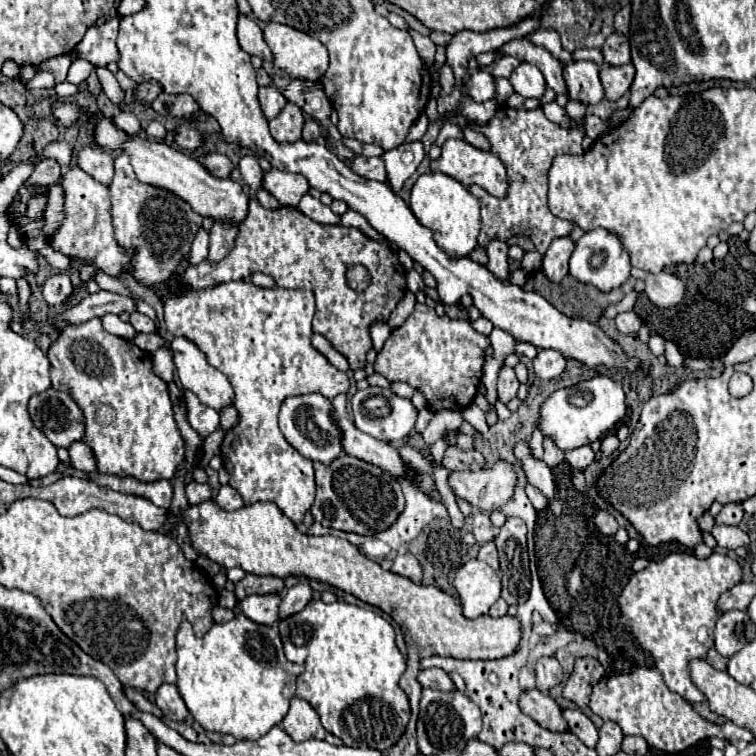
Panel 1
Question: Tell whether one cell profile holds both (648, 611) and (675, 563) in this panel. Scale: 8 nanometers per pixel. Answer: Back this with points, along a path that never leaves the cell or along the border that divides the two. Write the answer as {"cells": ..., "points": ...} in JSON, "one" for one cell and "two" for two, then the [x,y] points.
{"cells":"one","points":[[648,603]]}

